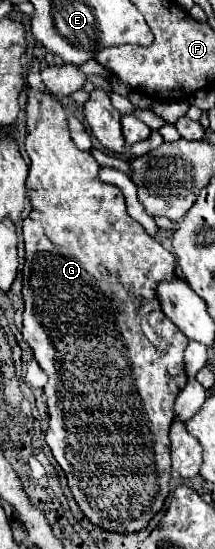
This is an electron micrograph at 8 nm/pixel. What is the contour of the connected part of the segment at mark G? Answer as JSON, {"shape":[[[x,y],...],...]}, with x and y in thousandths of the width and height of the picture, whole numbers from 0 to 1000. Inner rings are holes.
{"shape":[[[116,151],[107,169],[126,173],[116,279],[144,293],[126,319],[144,388],[102,413],[126,464],[107,494],[116,570],[98,607],[153,636],[163,658],[228,687],[209,701],[228,741],[209,803],[256,840],[302,858],[312,883],[386,938],[488,967],[628,971],[693,956],[786,902],[786,787],[814,763],[805,734],[870,698],[851,639],[879,617],[758,574],[721,541],[730,515],[814,501],[814,468],[684,428],[656,406],[600,395],[563,348],[460,326],[460,297],[433,282],[349,268],[293,191],[237,169],[153,162],[135,151]],[[144,515],[181,515],[181,537],[163,537]],[[665,585],[712,592],[712,603],[740,610],[740,632],[674,614]],[[237,617],[274,617],[274,654],[237,650]],[[321,679],[358,679],[358,714],[335,718],[321,716]]]}

